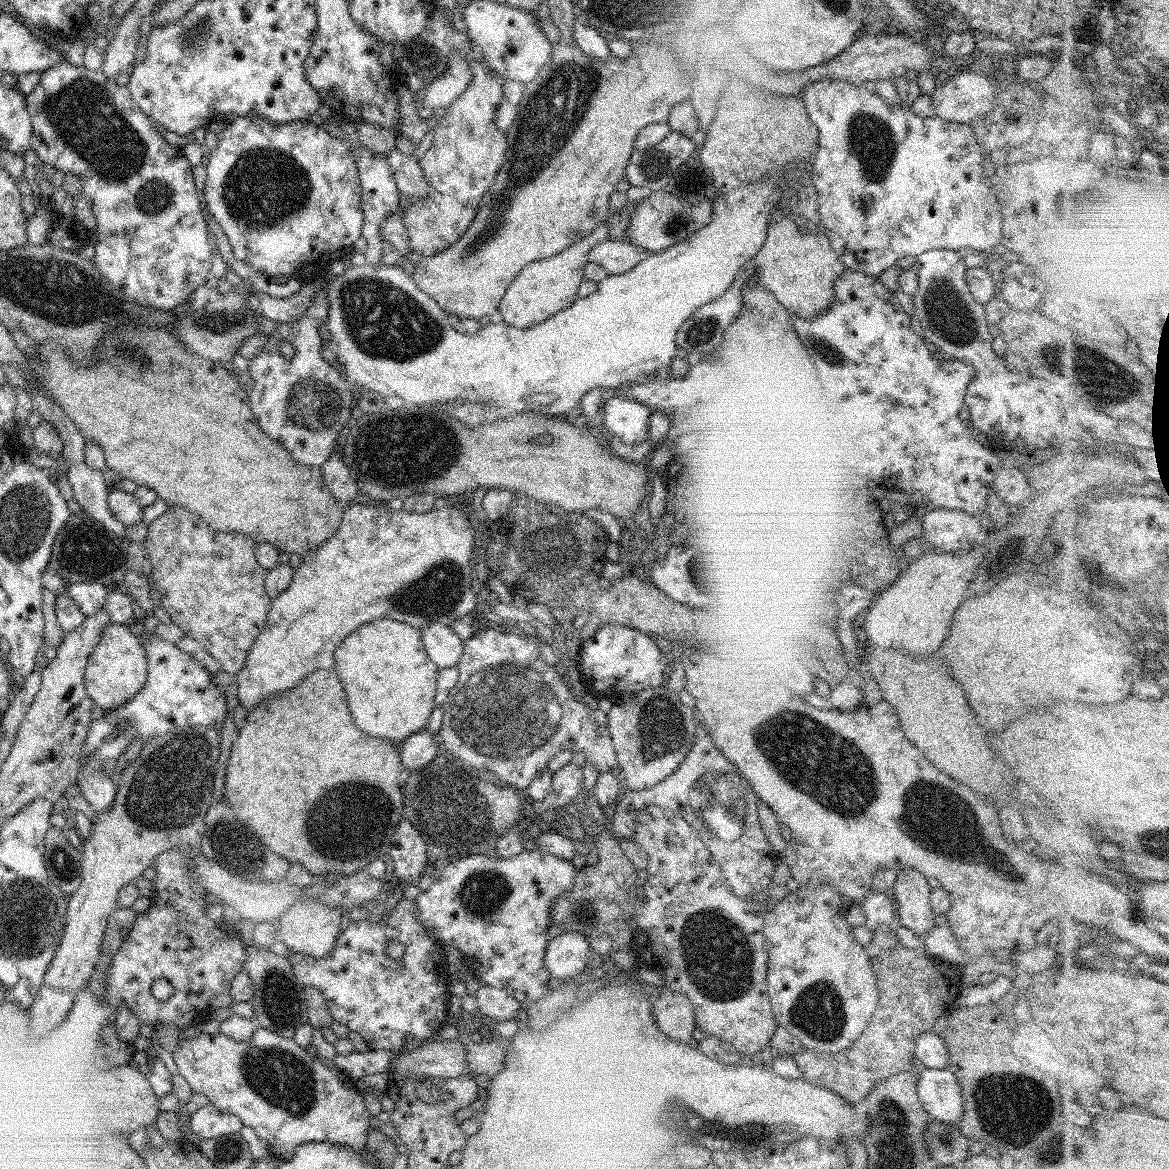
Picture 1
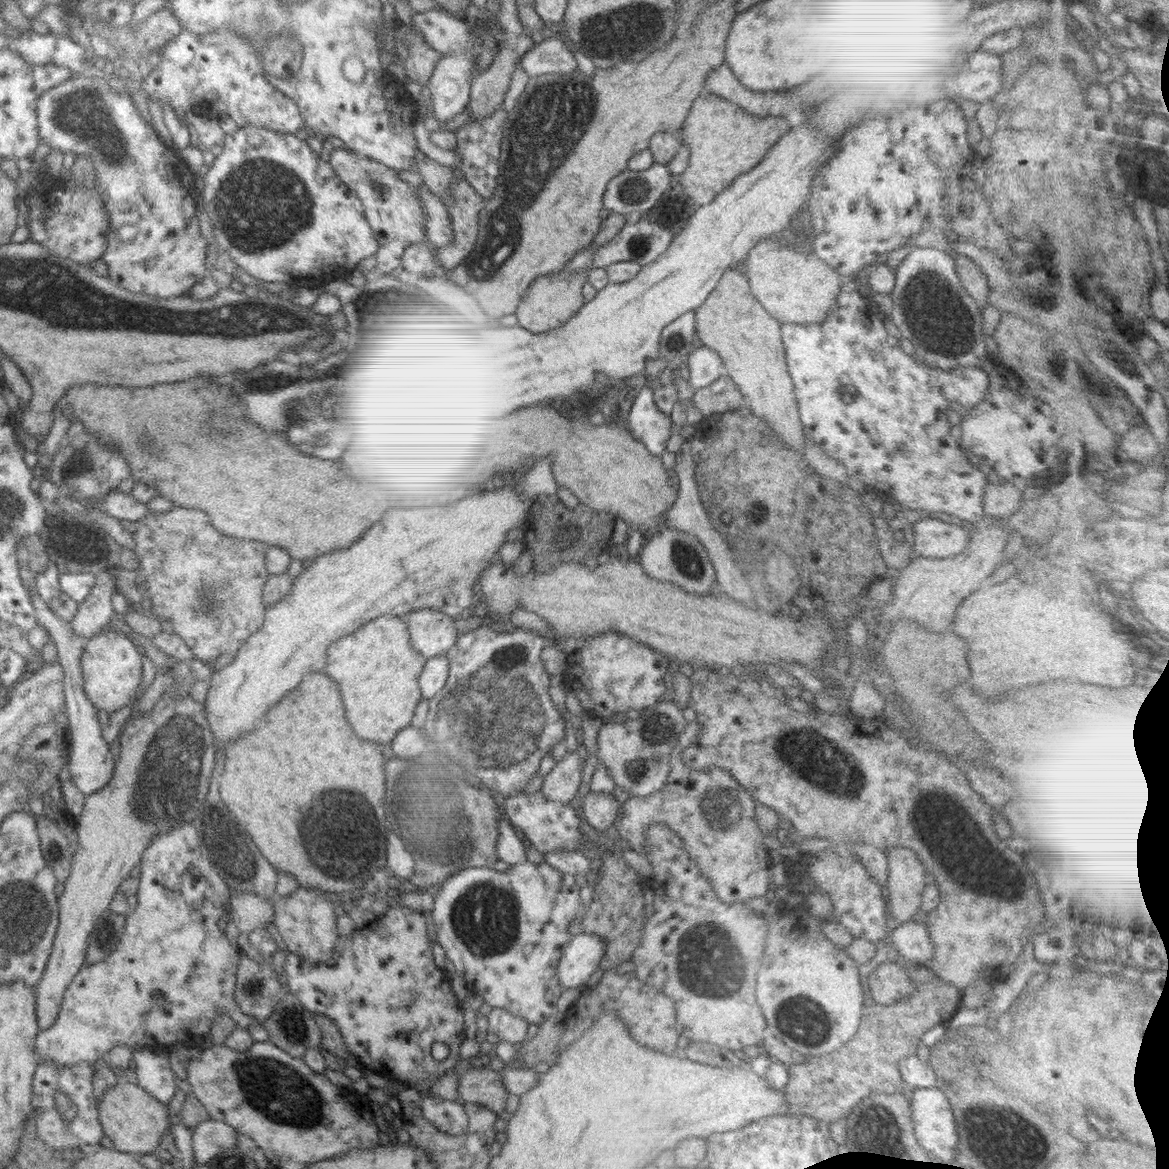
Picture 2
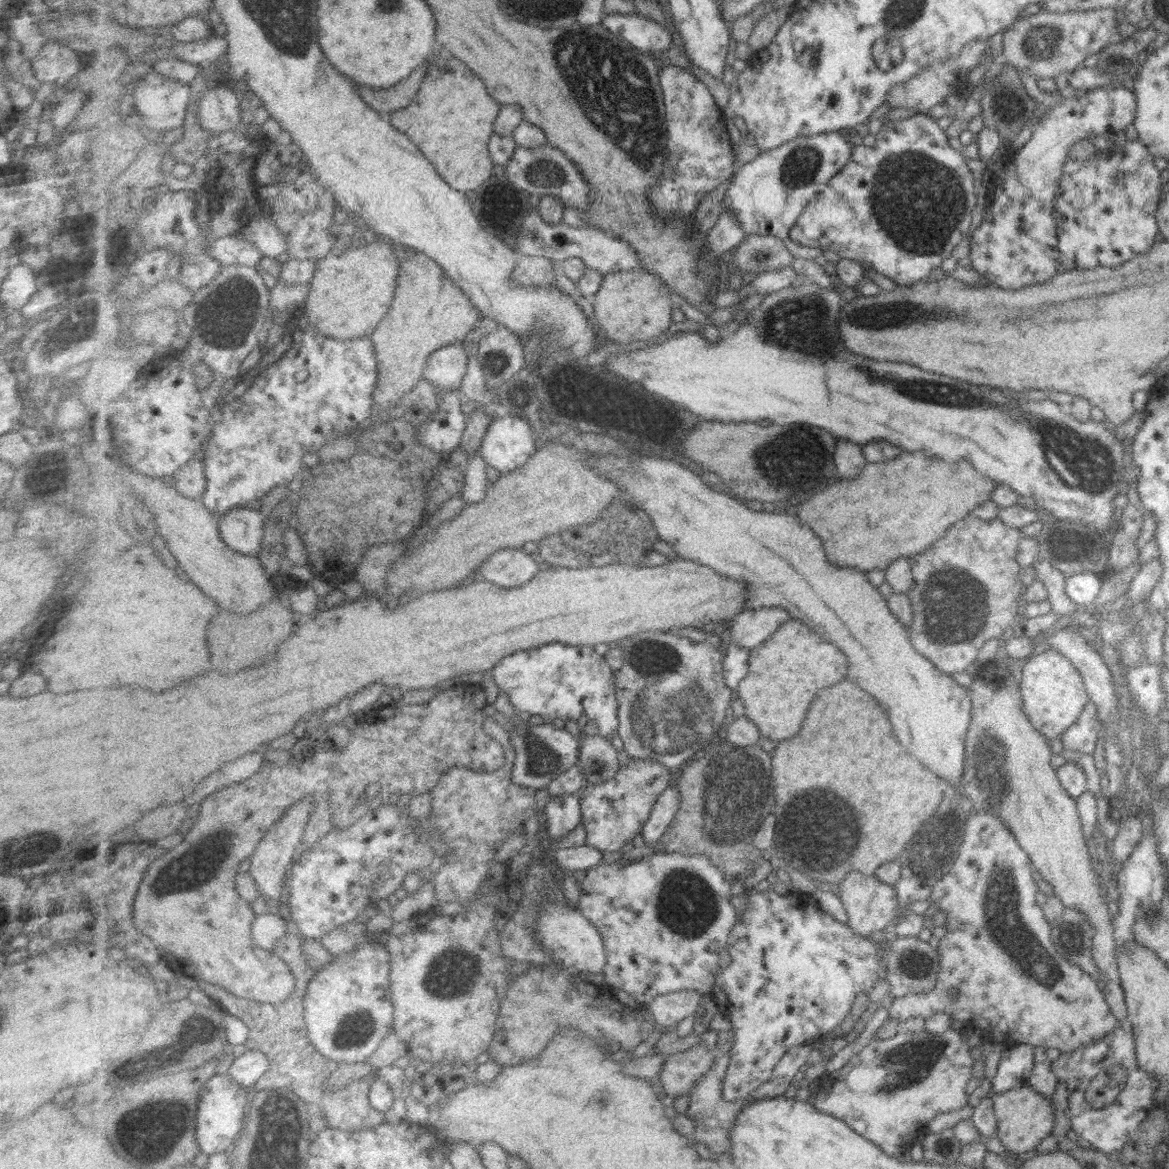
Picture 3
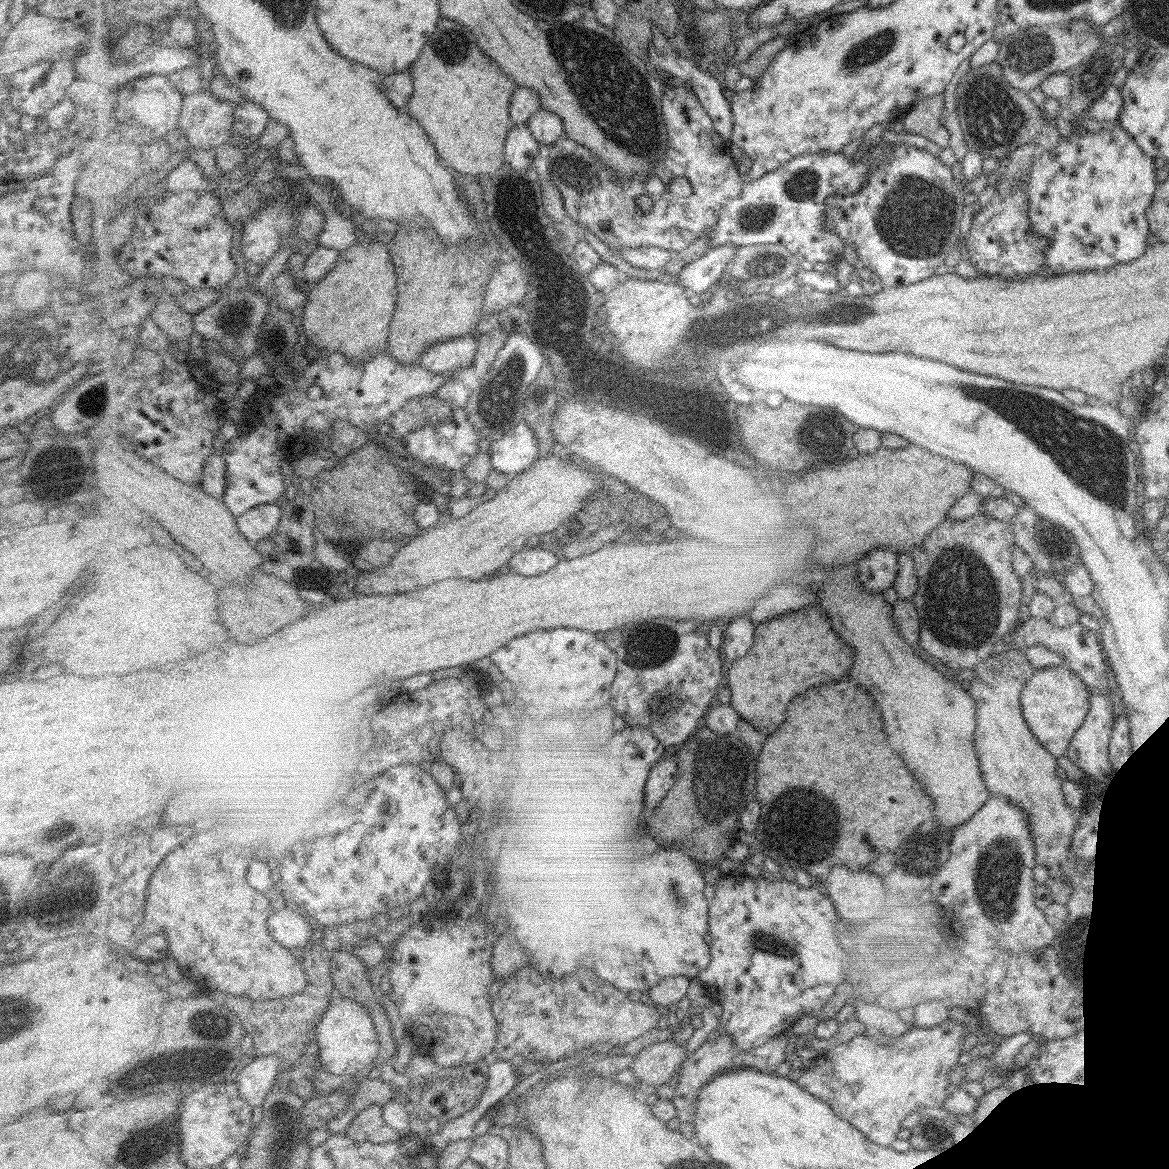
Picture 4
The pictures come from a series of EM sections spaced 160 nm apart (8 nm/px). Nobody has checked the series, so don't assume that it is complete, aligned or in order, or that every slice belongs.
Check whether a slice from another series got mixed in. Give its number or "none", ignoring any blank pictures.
none

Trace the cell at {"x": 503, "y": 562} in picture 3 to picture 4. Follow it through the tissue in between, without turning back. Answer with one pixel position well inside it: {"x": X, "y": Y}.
{"x": 529, "y": 562}

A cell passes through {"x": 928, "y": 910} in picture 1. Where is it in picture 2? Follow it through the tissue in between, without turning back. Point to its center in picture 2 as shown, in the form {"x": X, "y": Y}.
{"x": 906, "y": 878}

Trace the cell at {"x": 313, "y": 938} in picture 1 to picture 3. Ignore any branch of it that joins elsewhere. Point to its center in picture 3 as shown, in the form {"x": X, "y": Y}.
{"x": 871, "y": 906}

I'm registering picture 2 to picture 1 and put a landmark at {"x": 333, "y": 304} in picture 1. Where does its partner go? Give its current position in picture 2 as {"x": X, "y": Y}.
{"x": 357, "y": 310}

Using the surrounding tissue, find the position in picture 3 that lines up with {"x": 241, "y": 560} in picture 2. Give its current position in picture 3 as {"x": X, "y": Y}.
{"x": 930, "y": 565}

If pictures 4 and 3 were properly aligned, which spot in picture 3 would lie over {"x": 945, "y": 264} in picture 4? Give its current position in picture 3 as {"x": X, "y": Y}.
{"x": 953, "y": 263}

